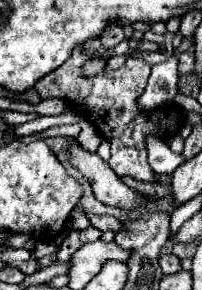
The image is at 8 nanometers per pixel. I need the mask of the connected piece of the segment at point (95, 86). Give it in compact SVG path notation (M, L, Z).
M79 44L73 48L69 60L55 72L49 72L47 76L43 76L37 84L35 84L35 90L37 94L45 100L45 98L61 98L61 100L67 100L73 108L77 108L97 130L99 134L111 144L111 160L109 160L109 166L117 172L117 176L131 176L139 182L157 182L157 176L153 172L153 168L149 166L147 162L147 144L145 140L149 136L171 136L179 130L179 126L183 124L183 118L185 118L185 110L181 106L175 106L175 104L165 104L156 110L143 110L137 100L139 96L143 94L145 90L145 84L147 84L147 78L149 78L149 72L151 72L151 66L149 62L145 62L141 56L129 56L125 60L125 64L117 70L107 70L107 72L101 72L97 76L85 76L83 74L83 66L91 60L91 56L87 54L85 46Z

